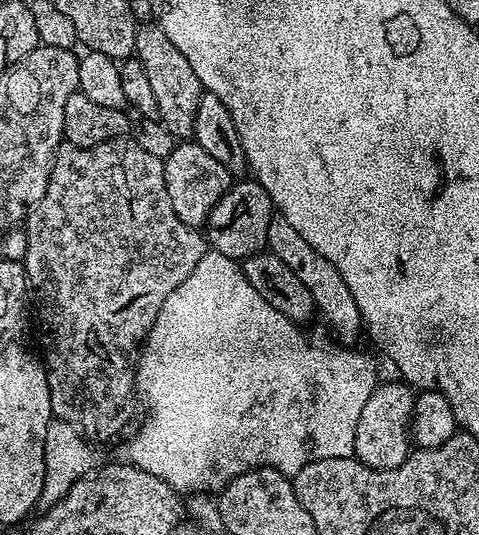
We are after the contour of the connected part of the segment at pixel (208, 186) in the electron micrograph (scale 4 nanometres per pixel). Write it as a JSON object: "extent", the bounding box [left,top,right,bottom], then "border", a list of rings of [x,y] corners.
{"extent":[163,142,234,229],"border":[[[177,142],[174,149],[164,159],[163,178],[167,182],[167,198],[171,198],[171,206],[179,219],[187,222],[187,226],[200,229],[208,221],[209,214],[219,198],[234,183],[234,173],[219,162],[219,158],[211,158],[203,146],[196,142]]]}

